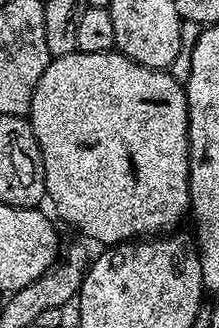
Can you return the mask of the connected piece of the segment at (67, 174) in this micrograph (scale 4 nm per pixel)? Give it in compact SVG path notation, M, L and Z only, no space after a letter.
M116 50L108 52L79 52L75 51L66 56L55 56L50 59L47 70L43 70L43 78L39 78L39 86L35 86L35 94L31 98L31 106L29 107L29 114L27 117L30 124L33 125L33 133L37 139L37 145L41 151L41 161L43 162L43 170L45 171L45 195L48 203L53 203L53 208L70 224L73 228L78 228L84 239L98 240L101 246L112 246L115 244L124 244L130 240L139 240L142 238L156 238L162 234L169 234L174 231L173 228L181 219L186 219L187 213L190 211L189 207L189 111L187 110L187 98L185 97L185 90L183 84L176 80L169 70L162 70L159 68L148 68L139 62L135 62L131 58L127 58L124 54Z

